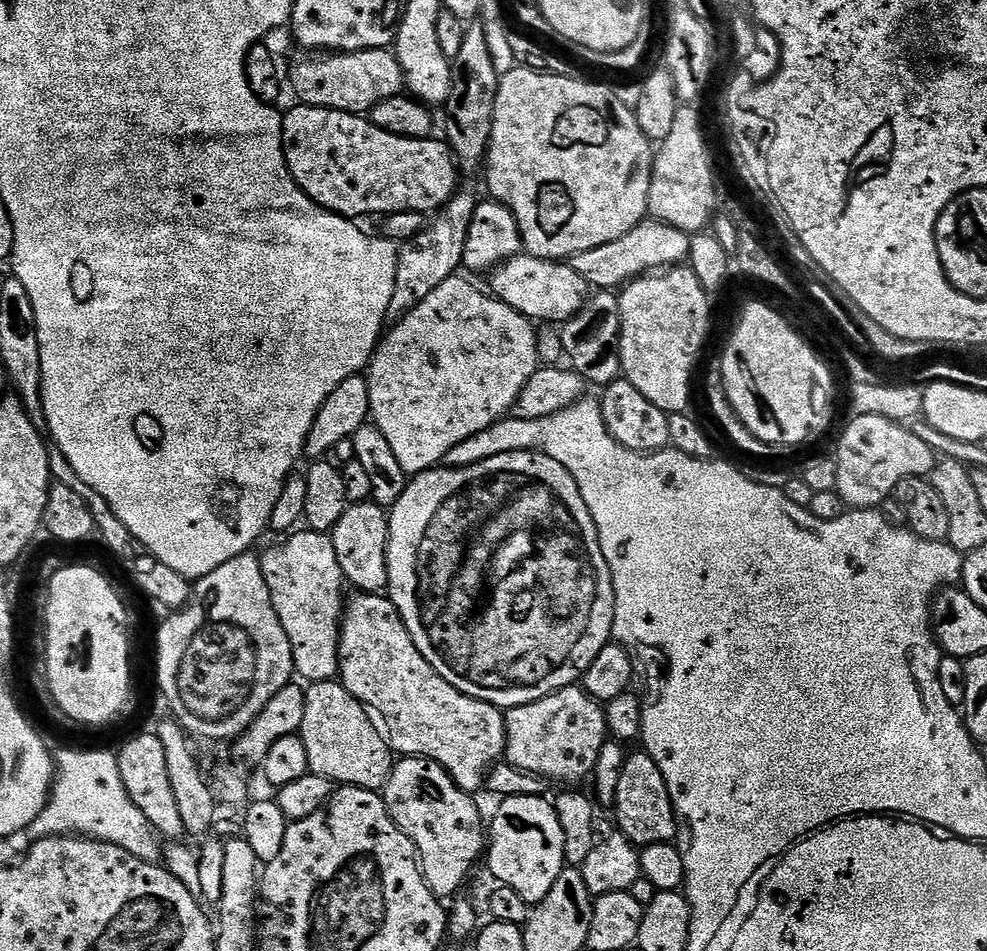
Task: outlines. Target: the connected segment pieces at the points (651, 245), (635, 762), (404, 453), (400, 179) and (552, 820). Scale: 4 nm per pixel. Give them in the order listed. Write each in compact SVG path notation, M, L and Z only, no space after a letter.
M645 218L638 226L634 226L634 230L630 230L630 234L622 234L622 238L614 238L614 242L578 252L571 257L570 263L593 289L616 290L637 276L683 265L689 259L691 250L692 236L689 233L664 224L661 220Z
M637 750L633 756L631 753L625 759L618 774L615 808L615 827L631 844L667 844L677 839L678 817L670 802L670 790L666 790L666 778L662 778L662 770L658 770L654 758L650 758L643 750Z
M455 274L449 277L448 280L431 290L424 301L418 302L413 309L397 319L383 333L380 343L376 346L376 351L372 353L372 362L366 369L366 379L370 386L371 423L376 424L378 430L382 430L382 434L386 434L386 442L390 442L390 450L394 450L394 458L398 458L405 474L419 474L427 472L429 468L437 467L443 461L444 456L450 450L454 450L454 446L458 446L458 442L466 442L466 438L486 430L497 420L507 417L516 403L518 394L522 394L522 386L526 386L526 382L536 373L536 369L541 363L538 354L538 337L536 337L535 330L532 329L535 328L533 321L518 310L506 306L487 291L479 292L470 281L463 280L461 276Z
M297 103L295 107L283 113L284 153L296 185L315 204L321 204L323 208L329 208L339 216L383 218L389 212L431 213L442 208L457 193L457 159L443 139L399 136L374 126L371 119L364 114L339 112L333 108L315 108L302 103Z
M509 796L499 801L500 809L490 820L490 835L486 840L486 860L488 868L496 879L497 885L518 890L521 898L530 906L535 906L550 894L554 882L558 882L558 874L566 867L564 858L564 839L562 838L562 822L558 822L556 805L551 799L542 796Z

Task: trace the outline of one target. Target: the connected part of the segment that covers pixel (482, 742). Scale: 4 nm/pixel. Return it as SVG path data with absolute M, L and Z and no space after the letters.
M356 594L347 601L340 626L340 670L339 683L354 698L361 700L365 708L377 717L388 719L386 735L397 757L419 756L422 760L433 760L442 765L452 776L452 781L469 794L476 794L486 784L486 773L493 764L504 756L504 717L501 709L493 704L475 700L473 696L462 694L446 678L439 676L422 658L402 614L394 602L384 594Z

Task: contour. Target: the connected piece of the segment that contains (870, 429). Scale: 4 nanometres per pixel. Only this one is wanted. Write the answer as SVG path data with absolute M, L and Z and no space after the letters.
M853 415L851 419L852 421L845 426L844 433L840 436L840 445L834 449L836 465L838 466L836 491L840 493L840 497L843 498L849 509L879 509L880 503L887 496L889 499L895 493L898 482L902 482L902 478L927 477L931 473L932 467L938 459L937 453L933 452L930 446L926 446L926 442L922 442L922 438L918 438L918 434L914 434L911 427L905 426L899 420L891 420L888 416Z

